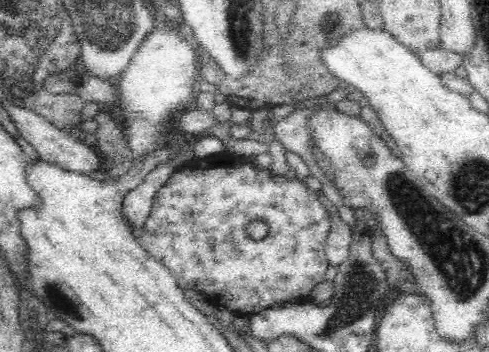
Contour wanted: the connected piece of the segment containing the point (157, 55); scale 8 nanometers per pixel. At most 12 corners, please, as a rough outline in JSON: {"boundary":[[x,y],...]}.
{"boundary":[[159,16],[121,72],[135,157],[193,107],[198,50]]}

